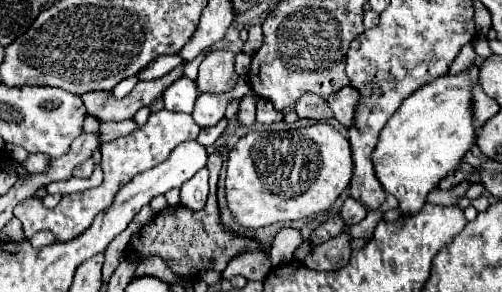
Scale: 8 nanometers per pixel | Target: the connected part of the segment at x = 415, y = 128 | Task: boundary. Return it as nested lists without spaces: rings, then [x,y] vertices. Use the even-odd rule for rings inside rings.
[[[477,66],[455,76],[443,76],[421,90],[415,90],[397,108],[395,116],[385,124],[371,152],[375,176],[387,194],[399,200],[403,214],[417,214],[425,204],[427,194],[437,188],[439,180],[455,172],[475,144],[473,114],[471,114],[471,86],[477,84]],[[403,190],[403,192],[399,192]]]

